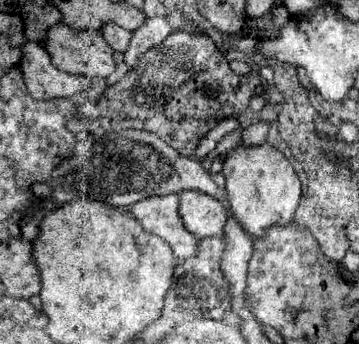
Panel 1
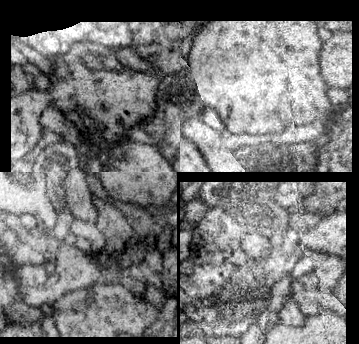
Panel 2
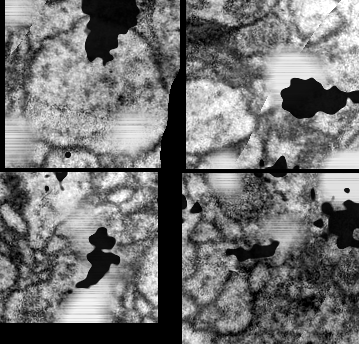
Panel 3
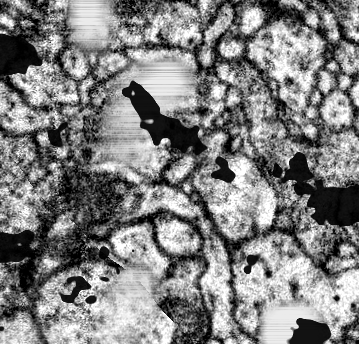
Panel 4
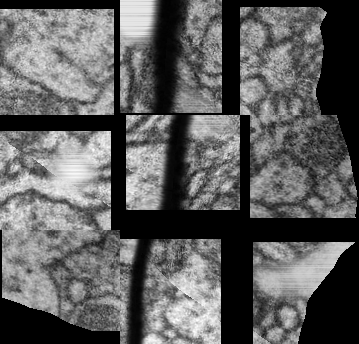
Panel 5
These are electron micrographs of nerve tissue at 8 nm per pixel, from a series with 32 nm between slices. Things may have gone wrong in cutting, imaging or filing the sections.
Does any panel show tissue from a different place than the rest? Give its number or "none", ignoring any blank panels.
none

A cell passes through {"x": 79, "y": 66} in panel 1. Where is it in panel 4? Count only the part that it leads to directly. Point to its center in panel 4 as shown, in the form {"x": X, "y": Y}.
{"x": 44, "y": 85}

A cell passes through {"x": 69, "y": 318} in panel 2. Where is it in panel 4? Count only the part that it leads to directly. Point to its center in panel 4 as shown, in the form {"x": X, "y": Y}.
{"x": 286, "y": 50}

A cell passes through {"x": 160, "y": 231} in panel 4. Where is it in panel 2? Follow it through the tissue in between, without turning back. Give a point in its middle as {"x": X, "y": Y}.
{"x": 181, "y": 166}

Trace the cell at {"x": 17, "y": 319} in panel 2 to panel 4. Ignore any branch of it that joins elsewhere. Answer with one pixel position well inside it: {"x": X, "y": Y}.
{"x": 354, "y": 63}

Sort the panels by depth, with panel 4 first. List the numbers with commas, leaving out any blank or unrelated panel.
4, 5, 1, 3, 2

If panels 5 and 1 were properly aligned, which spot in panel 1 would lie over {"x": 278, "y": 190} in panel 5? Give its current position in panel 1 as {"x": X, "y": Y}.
{"x": 228, "y": 3}

